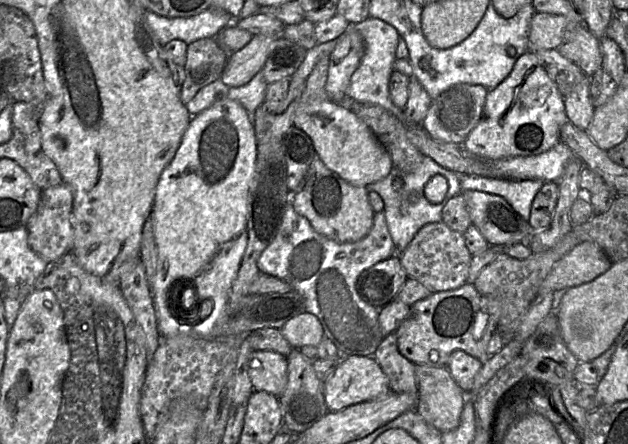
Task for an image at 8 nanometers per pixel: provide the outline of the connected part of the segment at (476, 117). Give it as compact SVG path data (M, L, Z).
M457 84L433 100L423 122L423 128L436 140L462 146L479 122L488 89L482 85Z

